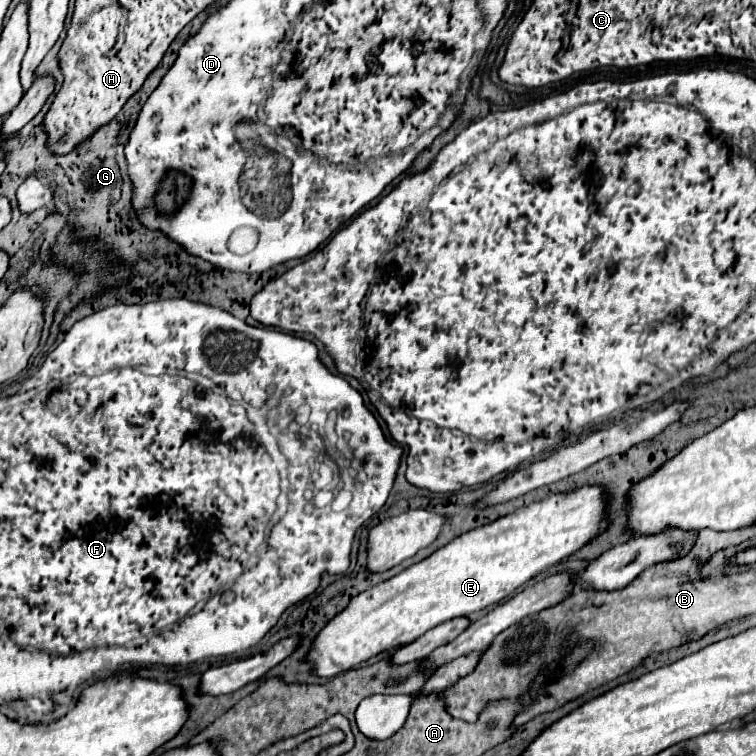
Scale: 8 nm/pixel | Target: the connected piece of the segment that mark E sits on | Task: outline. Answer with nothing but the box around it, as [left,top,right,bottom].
[305,486,607,678]

